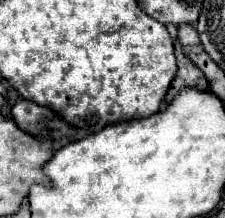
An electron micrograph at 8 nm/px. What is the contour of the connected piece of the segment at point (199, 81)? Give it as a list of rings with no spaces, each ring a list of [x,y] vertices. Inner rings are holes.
[[[176,41],[176,59],[178,59],[178,75],[174,77],[168,93],[166,93],[166,105],[170,101],[174,101],[174,97],[180,93],[180,89],[184,87],[194,87],[198,91],[208,91],[208,79],[204,77],[204,73],[200,73],[200,69],[184,55],[180,43]]]

